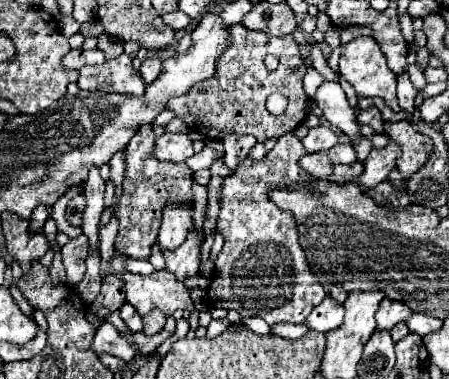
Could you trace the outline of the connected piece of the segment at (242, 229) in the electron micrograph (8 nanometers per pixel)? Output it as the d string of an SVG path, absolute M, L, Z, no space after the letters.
M288 132L276 140L276 146L262 160L244 160L234 174L222 180L216 232L224 236L224 248L214 264L214 280L208 288L208 298L214 308L232 308L242 318L260 316L270 326L288 322L304 324L312 308L326 296L298 244L292 214L276 208L268 200L272 188L292 186L306 178L306 172L298 166L304 154L306 150L300 138Z

